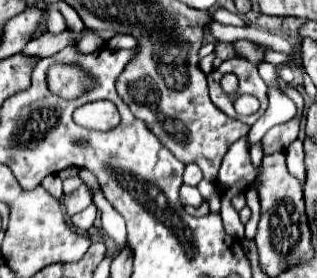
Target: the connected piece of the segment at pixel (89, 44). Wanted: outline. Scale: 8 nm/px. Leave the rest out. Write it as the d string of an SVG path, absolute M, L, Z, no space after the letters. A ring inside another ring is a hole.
M85 33L83 39L77 43L77 51L83 53L83 55L91 55L91 53L95 53L103 43L105 43L105 41L103 41L97 33Z

